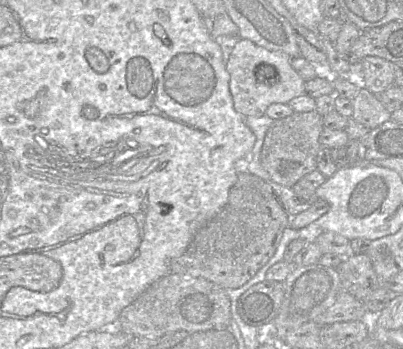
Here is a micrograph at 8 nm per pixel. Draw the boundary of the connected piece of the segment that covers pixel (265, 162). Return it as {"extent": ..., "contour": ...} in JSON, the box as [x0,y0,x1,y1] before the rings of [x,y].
{"extent":[261,110,324,188],"contour":[[[316,110],[294,111],[285,118],[273,121],[261,149],[261,164],[273,182],[292,188],[300,179],[317,169],[320,135],[324,129],[323,117]]]}

